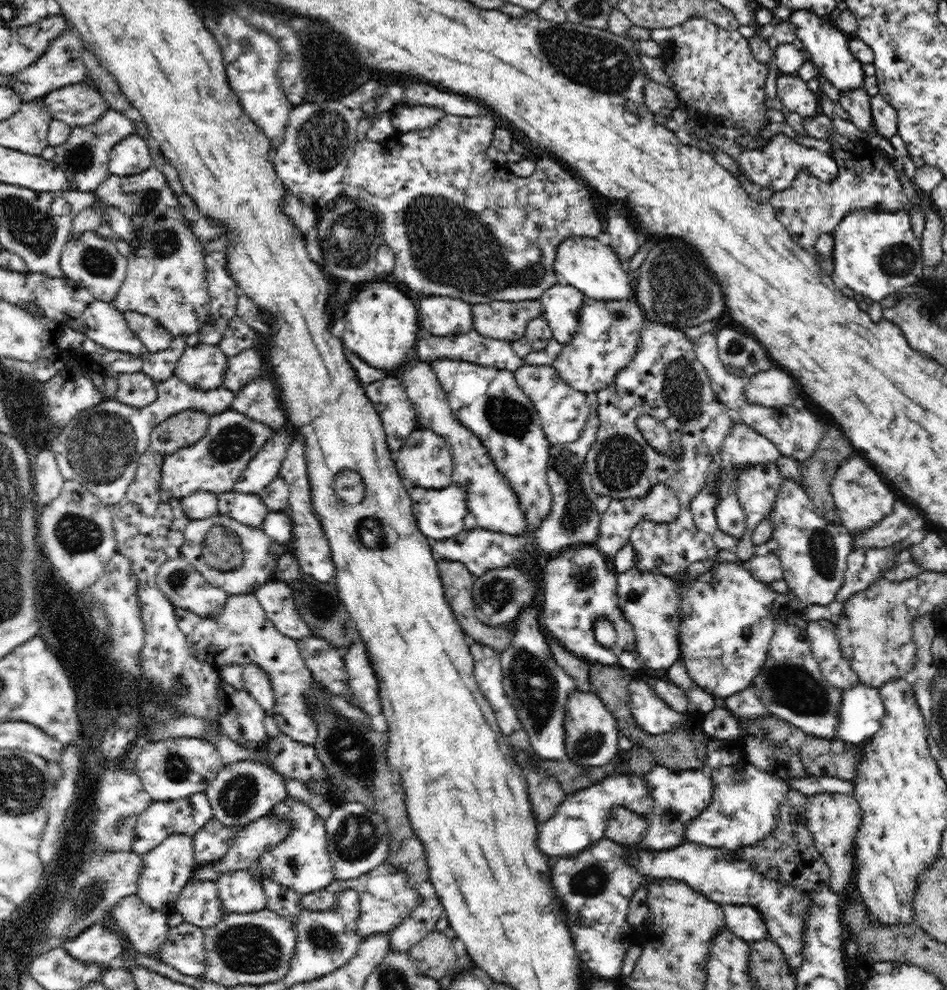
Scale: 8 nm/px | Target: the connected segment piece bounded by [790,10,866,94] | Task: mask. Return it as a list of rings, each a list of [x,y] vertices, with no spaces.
[[[793,10],[790,14],[790,22],[798,40],[804,43],[804,49],[810,52],[811,61],[815,64],[820,72],[820,78],[830,81],[836,89],[841,92],[848,90],[858,90],[864,88],[864,71],[862,64],[850,52],[848,41],[849,34],[840,31],[830,23],[829,18],[814,15],[808,10]]]

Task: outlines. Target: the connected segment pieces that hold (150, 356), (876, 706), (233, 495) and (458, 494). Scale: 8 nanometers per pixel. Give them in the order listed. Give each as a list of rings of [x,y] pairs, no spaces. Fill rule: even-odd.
[[[176,335],[166,350],[161,353],[148,352],[144,356],[143,369],[141,371],[157,383],[165,381],[174,375],[176,363],[186,347],[186,336]]]
[[[862,684],[848,688],[842,692],[835,738],[850,744],[867,742],[880,730],[884,714],[877,688]]]
[[[231,489],[217,496],[220,515],[250,527],[261,528],[269,509],[256,494],[241,494]]]
[[[456,483],[442,489],[427,489],[418,502],[417,525],[429,540],[446,540],[464,531],[464,516],[468,514],[467,493]]]

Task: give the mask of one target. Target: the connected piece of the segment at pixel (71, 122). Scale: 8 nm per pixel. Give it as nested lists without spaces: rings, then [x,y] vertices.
[[[90,82],[54,90],[44,100],[52,118],[61,120],[72,128],[96,124],[109,109],[102,94]]]

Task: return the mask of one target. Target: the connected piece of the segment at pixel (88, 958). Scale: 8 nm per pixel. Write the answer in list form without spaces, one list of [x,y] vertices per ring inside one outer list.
[[[94,925],[86,932],[80,932],[78,938],[66,940],[61,949],[80,962],[110,964],[111,960],[122,956],[128,942],[124,934],[118,935],[102,925]]]

